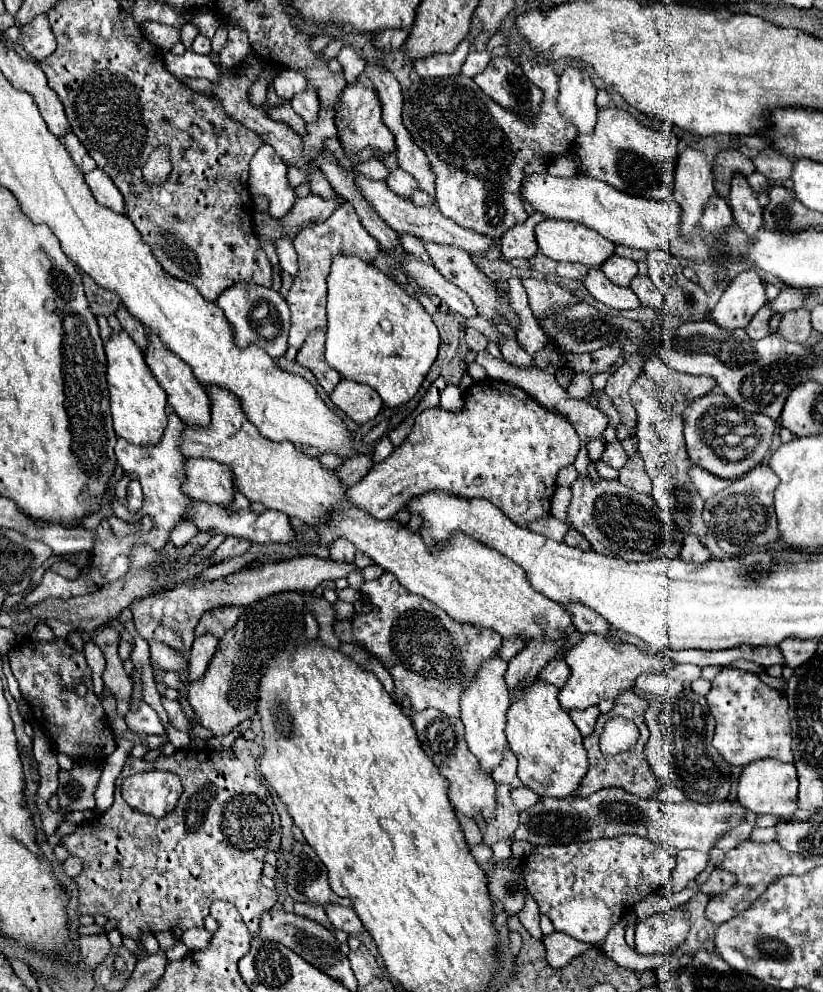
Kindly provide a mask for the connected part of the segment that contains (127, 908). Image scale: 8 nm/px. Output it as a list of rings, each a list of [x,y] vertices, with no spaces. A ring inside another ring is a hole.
[[[239,737],[231,749],[177,749],[173,755],[159,757],[161,761],[155,759],[149,763],[149,767],[143,759],[127,757],[125,767],[117,777],[115,803],[107,809],[107,813],[101,813],[99,817],[79,825],[75,833],[63,837],[69,853],[79,855],[83,861],[83,871],[77,877],[79,913],[115,919],[119,923],[119,933],[123,937],[135,939],[137,945],[141,945],[143,933],[157,935],[161,931],[171,931],[173,927],[181,927],[183,931],[191,927],[203,927],[211,903],[221,899],[233,903],[241,913],[249,933],[257,935],[263,911],[273,909],[277,903],[277,893],[261,883],[263,857],[267,851],[275,851],[281,841],[281,821],[275,803],[269,789],[261,783],[259,771],[255,767],[259,753],[261,751],[255,741]],[[157,767],[179,775],[183,781],[183,795],[179,797],[175,811],[163,819],[155,819],[133,809],[121,797],[121,781],[127,775]]]

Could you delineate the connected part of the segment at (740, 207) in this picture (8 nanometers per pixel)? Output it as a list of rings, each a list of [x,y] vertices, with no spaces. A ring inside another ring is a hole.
[[[735,175],[731,183],[731,193],[727,203],[733,211],[735,223],[749,235],[755,237],[759,227],[763,225],[763,207],[757,201],[757,193],[751,189],[743,175]]]

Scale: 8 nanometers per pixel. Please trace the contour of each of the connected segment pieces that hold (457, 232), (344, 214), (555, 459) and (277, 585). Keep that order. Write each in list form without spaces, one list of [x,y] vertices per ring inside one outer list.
[[[357,175],[357,185],[361,187],[361,193],[363,193],[363,197],[367,199],[367,203],[369,203],[371,207],[375,207],[375,211],[379,213],[379,217],[381,217],[391,229],[395,229],[397,233],[409,233],[409,235],[415,235],[415,237],[419,237],[419,239],[423,239],[423,241],[435,241],[435,243],[439,243],[439,245],[455,245],[455,247],[461,247],[463,251],[467,251],[467,253],[471,253],[471,255],[479,255],[479,253],[485,255],[485,253],[495,245],[495,241],[491,241],[491,237],[479,235],[479,233],[475,233],[475,231],[471,231],[471,229],[463,229],[463,227],[457,225],[455,221],[443,217],[443,215],[439,213],[439,207],[437,207],[437,205],[423,205],[423,207],[419,207],[419,205],[415,205],[411,199],[399,197],[397,193],[393,193],[393,191],[385,185],[385,181],[371,181],[371,179],[363,177],[363,175]]]
[[[343,203],[335,213],[325,221],[299,231],[293,241],[299,255],[299,275],[293,279],[293,285],[287,295],[287,305],[291,309],[291,333],[289,345],[301,349],[307,335],[315,329],[325,327],[325,295],[327,295],[327,275],[333,255],[357,255],[363,261],[373,261],[383,249],[379,243],[365,231],[351,203]]]
[[[485,379],[473,383],[465,393],[463,411],[451,413],[441,407],[433,407],[417,415],[407,439],[395,447],[387,459],[375,463],[361,483],[347,491],[349,501],[369,511],[377,519],[389,519],[401,511],[409,499],[437,489],[465,499],[487,499],[521,527],[525,527],[529,521],[547,517],[551,511],[557,471],[565,465],[571,465],[579,451],[579,437],[575,427],[567,421],[567,417],[541,407],[531,395],[511,383]]]
[[[303,555],[303,557],[293,557],[289,561],[265,561],[263,565],[257,565],[255,569],[241,569],[235,571],[227,577],[221,577],[219,581],[187,581],[187,583],[177,583],[173,589],[167,589],[163,593],[155,593],[149,597],[143,597],[135,603],[129,605],[133,613],[133,625],[137,633],[143,639],[157,639],[177,651],[189,651],[191,643],[195,639],[195,627],[205,611],[217,609],[219,605],[223,607],[241,607],[241,605],[251,605],[259,599],[265,599],[271,593],[279,591],[307,591],[315,589],[319,583],[327,579],[339,579],[347,577],[351,567],[349,563],[337,563],[337,561],[325,561],[319,557]]]

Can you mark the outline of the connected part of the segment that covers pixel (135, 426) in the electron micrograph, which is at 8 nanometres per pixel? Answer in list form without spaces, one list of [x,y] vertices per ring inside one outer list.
[[[121,331],[113,333],[109,343],[105,343],[107,353],[107,383],[109,383],[109,395],[111,395],[111,413],[113,413],[113,429],[117,437],[127,439],[135,445],[157,445],[163,437],[165,425],[167,425],[167,395],[151,375],[143,353],[137,345],[133,345],[133,339]]]

